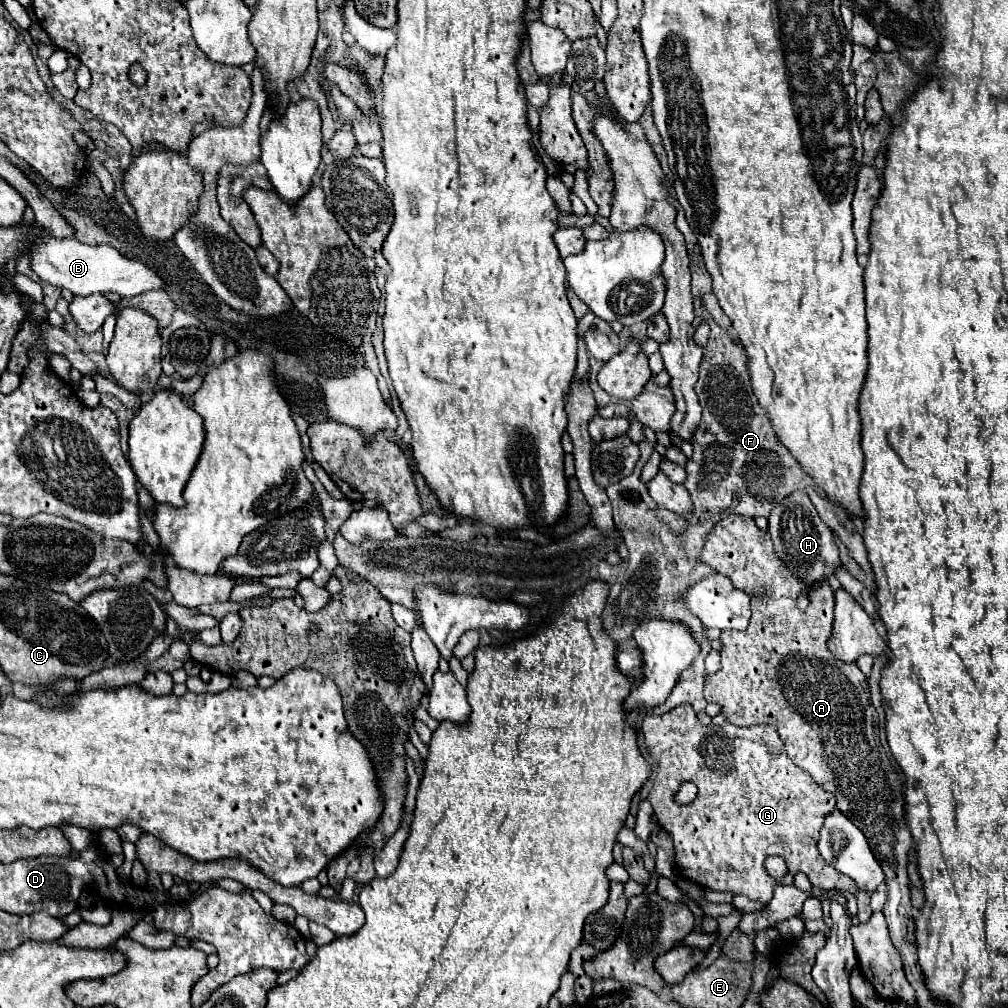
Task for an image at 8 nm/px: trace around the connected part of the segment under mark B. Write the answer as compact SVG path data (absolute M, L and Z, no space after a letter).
M43 236L37 238L31 248L31 268L35 274L51 282L59 288L67 288L73 294L95 294L95 292L117 292L119 296L137 296L147 290L159 290L165 288L163 278L153 270L147 268L141 260L131 260L117 252L113 246L101 244L101 246L89 246L79 242L77 238L53 238Z

